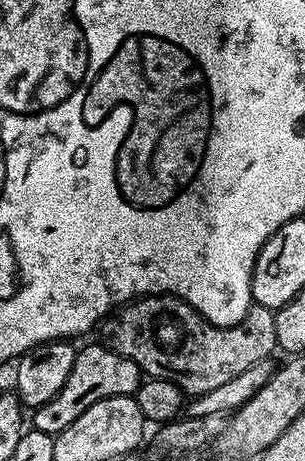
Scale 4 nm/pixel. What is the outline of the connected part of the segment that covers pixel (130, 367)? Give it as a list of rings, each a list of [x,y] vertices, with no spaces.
[[[96,341],[96,343],[89,344],[88,347],[80,346],[75,352],[73,369],[69,369],[69,378],[65,380],[65,385],[61,385],[61,393],[57,393],[51,401],[45,401],[45,405],[34,408],[30,412],[30,426],[41,433],[49,433],[53,436],[60,435],[69,425],[73,425],[73,421],[77,421],[77,417],[81,417],[81,413],[85,413],[85,409],[89,409],[89,405],[97,405],[97,401],[105,401],[109,397],[134,396],[144,378],[139,366],[133,361],[129,361],[129,357],[121,357],[102,342]]]

